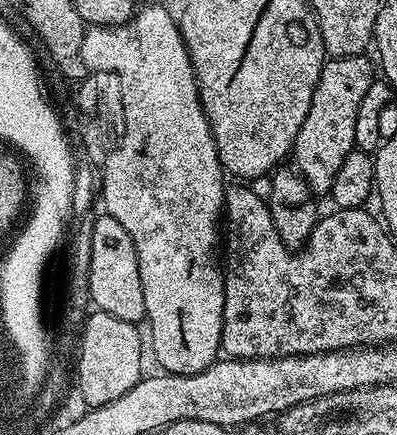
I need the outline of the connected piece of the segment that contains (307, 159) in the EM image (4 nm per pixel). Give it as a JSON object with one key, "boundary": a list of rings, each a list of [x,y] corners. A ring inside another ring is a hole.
{"boundary":[[[369,55],[360,56],[335,56],[327,59],[326,65],[320,70],[320,82],[316,82],[316,90],[312,94],[312,106],[308,106],[308,118],[304,118],[304,126],[300,126],[300,134],[296,134],[296,142],[292,153],[293,167],[305,178],[310,187],[310,191],[315,194],[329,193],[332,182],[336,182],[336,170],[340,170],[340,166],[344,163],[344,158],[348,158],[350,152],[355,151],[354,139],[356,138],[356,113],[360,111],[360,101],[364,99],[364,94],[368,94],[368,86],[372,86],[372,82],[376,79],[376,64],[373,59],[369,60]]]}

